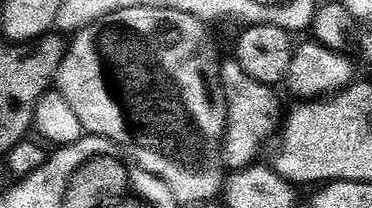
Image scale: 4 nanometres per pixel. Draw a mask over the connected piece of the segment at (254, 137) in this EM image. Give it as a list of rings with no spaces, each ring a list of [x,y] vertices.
[[[235,60],[222,61],[221,89],[225,105],[229,108],[229,127],[225,130],[225,164],[233,172],[248,170],[260,159],[257,157],[265,141],[273,137],[276,139],[282,129],[281,98],[274,87],[251,80],[251,76],[247,76]]]

